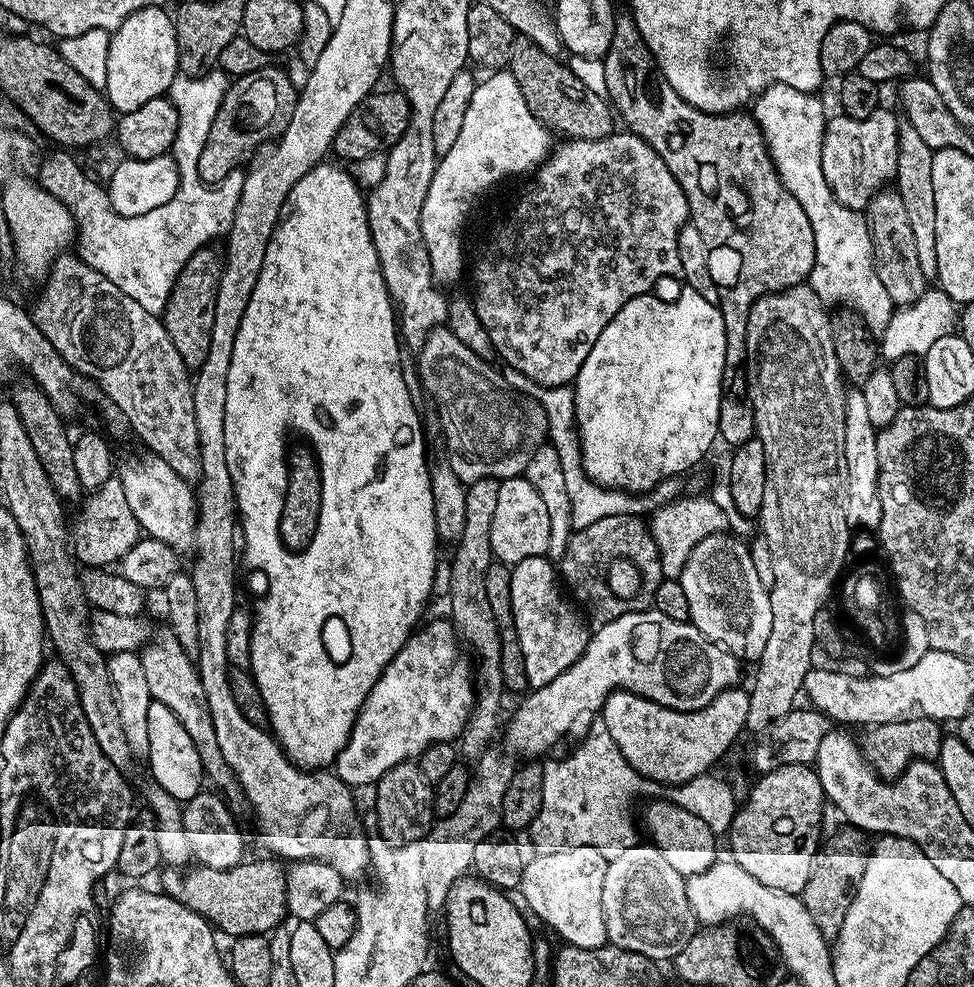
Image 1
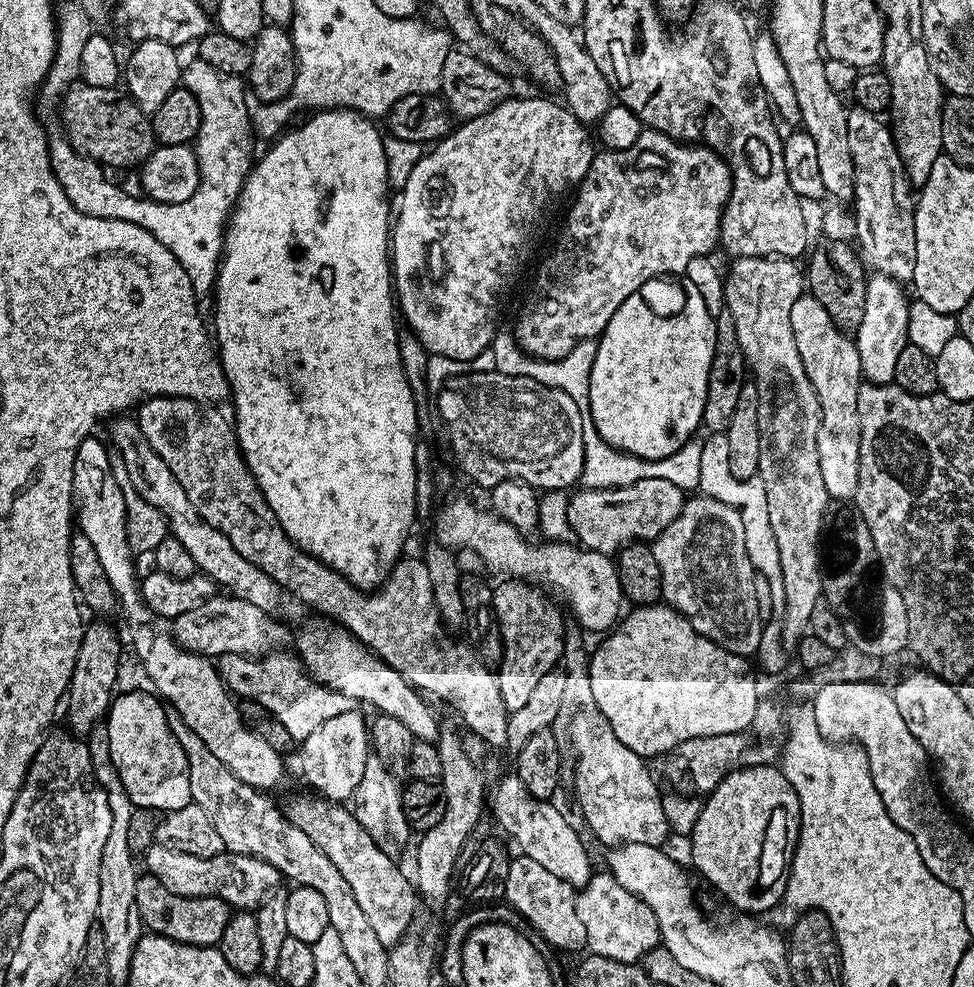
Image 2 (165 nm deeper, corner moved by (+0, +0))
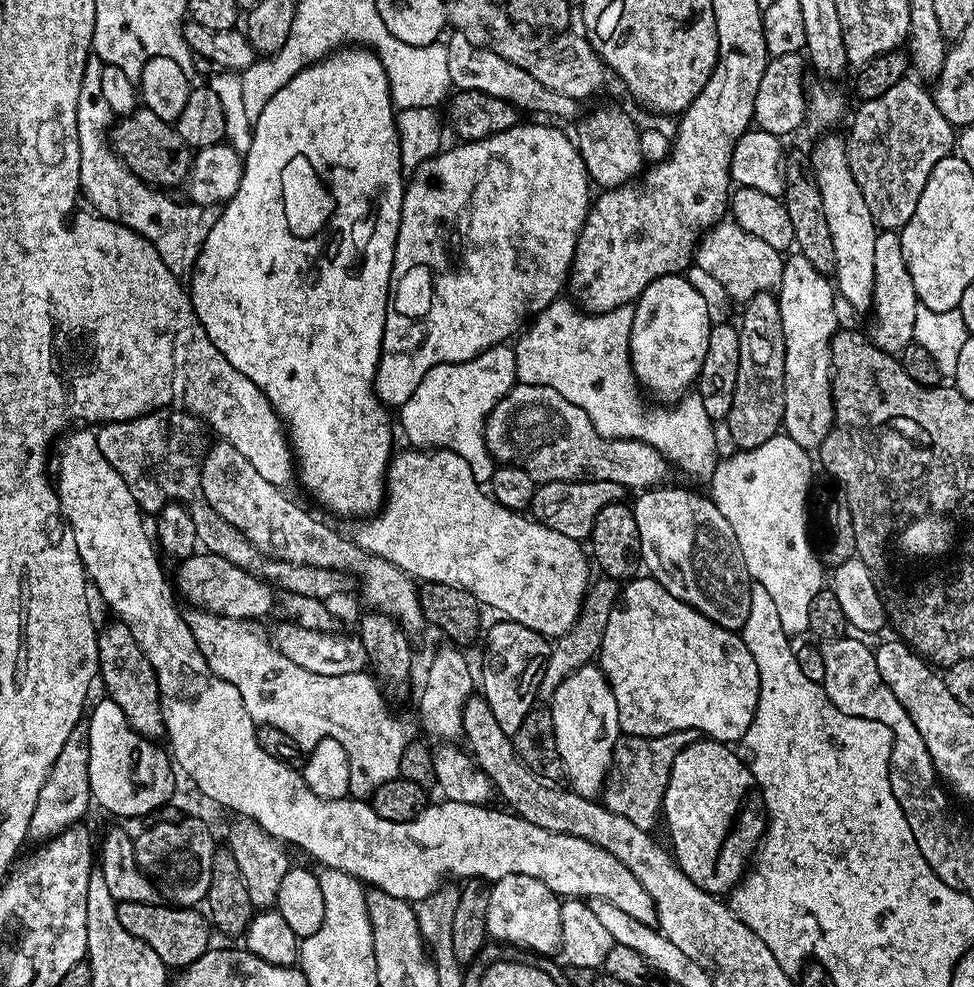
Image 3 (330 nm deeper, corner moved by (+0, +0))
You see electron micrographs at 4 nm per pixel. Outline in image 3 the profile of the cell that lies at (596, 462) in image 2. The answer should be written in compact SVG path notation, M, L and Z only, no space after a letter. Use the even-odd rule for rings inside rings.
M564 299L550 302L519 333L514 344L517 381L546 384L558 390L566 402L574 402L574 406L584 411L602 438L641 440L658 449L673 465L680 464L686 475L703 482L712 479L718 461L714 421L702 407L702 398L688 394L671 406L647 408L644 405L645 393L632 369L632 308L625 306L589 314L571 299Z

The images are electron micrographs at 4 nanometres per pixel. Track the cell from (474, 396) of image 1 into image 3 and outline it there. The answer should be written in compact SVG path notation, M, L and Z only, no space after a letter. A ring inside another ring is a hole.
M513 384L488 415L488 421L484 424L484 437L493 461L513 464L526 470L526 474L530 474L537 485L559 480L609 480L618 482L626 490L647 490L659 485L663 481L660 479L663 478L664 471L670 468L669 461L664 459L662 453L646 442L602 438L602 434L594 430L590 418L582 409L574 406L574 402L566 402L558 390L546 384Z

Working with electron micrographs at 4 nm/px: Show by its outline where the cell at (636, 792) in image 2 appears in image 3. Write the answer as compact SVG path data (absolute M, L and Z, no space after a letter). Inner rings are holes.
M595 663L582 665L558 686L550 701L550 711L554 718L556 754L559 763L564 763L571 791L589 798L599 797L606 783L606 773L612 766L616 740L622 735L618 706L607 678Z

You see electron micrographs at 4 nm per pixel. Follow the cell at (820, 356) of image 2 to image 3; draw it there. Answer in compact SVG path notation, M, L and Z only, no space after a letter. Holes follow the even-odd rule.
M793 254L784 261L784 269L782 270L782 278L780 279L780 287L778 289L778 299L780 302L780 313L782 314L782 330L784 331L784 341L786 342L786 374L784 375L784 423L783 431L788 434L794 442L798 442L809 450L819 449L821 442L826 438L826 434L832 428L832 419L834 418L834 406L832 405L832 336L838 331L838 323L836 324L836 300L838 304L838 292L834 287L833 281L829 279L823 272L807 260L806 257Z

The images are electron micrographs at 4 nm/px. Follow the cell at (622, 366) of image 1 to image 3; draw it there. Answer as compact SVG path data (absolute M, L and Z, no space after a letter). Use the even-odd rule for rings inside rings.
M687 275L663 276L646 286L639 300L635 301L632 313L630 352L636 381L641 389L649 393L652 391L660 399L657 401L679 401L699 377L702 358L706 358L706 342L713 326L706 314L702 294L690 286Z

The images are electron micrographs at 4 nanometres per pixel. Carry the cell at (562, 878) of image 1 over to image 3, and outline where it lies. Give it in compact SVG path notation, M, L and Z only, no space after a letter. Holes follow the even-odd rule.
M507 876L497 880L488 888L486 926L489 937L493 941L512 943L520 949L551 957L560 951L561 903L561 897L551 892L541 880L529 876Z

